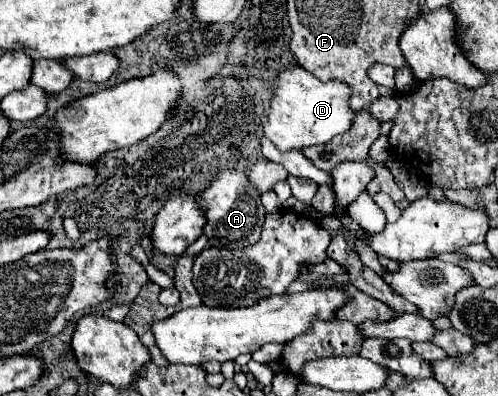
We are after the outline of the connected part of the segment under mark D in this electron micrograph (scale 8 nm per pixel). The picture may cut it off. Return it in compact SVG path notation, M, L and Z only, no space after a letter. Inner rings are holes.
M295 67L277 77L271 107L267 109L265 137L271 139L279 151L301 151L311 145L325 145L335 135L351 129L355 111L349 107L351 87L341 81L319 81L309 71Z

